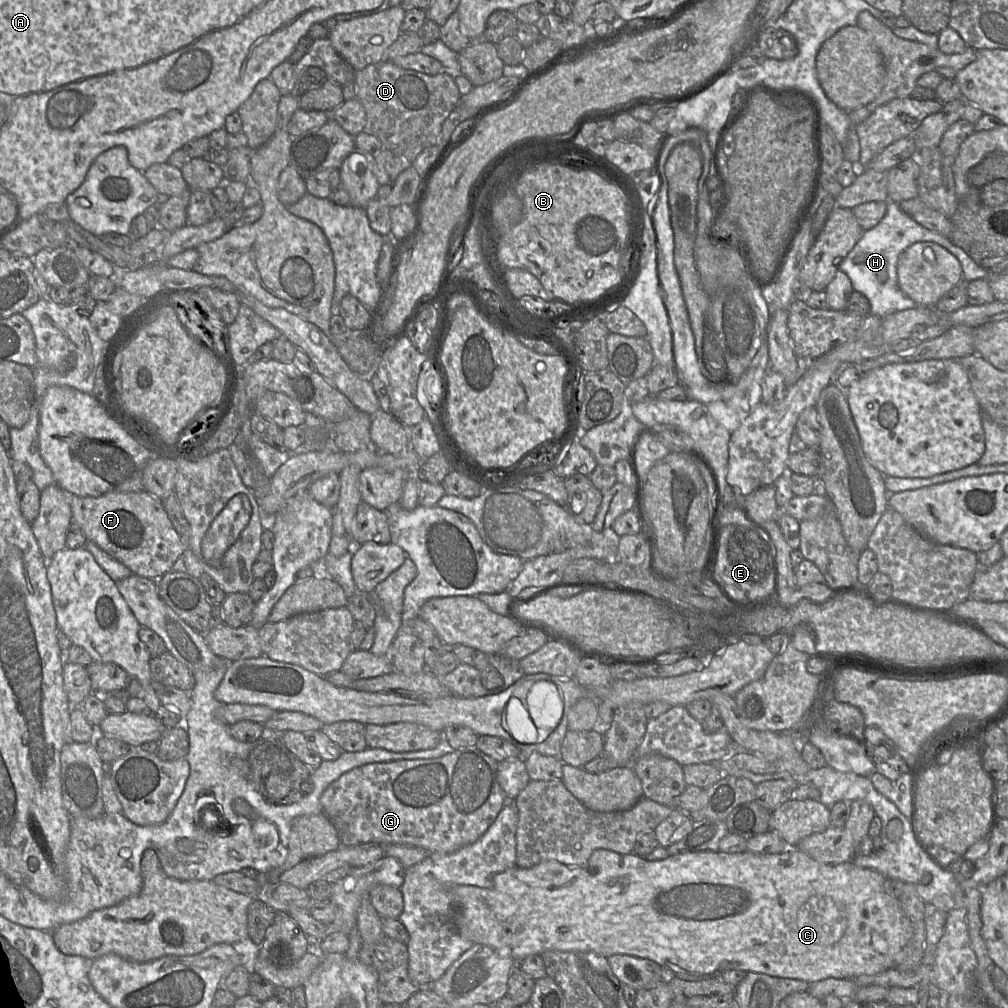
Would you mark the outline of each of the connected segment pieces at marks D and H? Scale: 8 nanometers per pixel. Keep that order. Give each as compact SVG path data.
M381 60L355 73L356 98L366 113L365 132L376 136L387 149L412 163L427 147L438 143L442 125L458 105L461 94L454 76L443 71L428 75Z
M887 200L887 211L883 219L873 228L864 231L859 242L839 265L839 269L848 275L854 290L861 292L868 298L872 314L885 317L893 312L919 306L900 289L897 263L899 255L907 247L924 241L935 242L951 252L959 260L965 280L987 279L989 276L989 272L976 264L961 247L953 244L941 234L919 224L904 212L898 203Z

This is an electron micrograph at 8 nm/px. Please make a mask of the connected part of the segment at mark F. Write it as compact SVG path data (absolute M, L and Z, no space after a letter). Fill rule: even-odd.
M111 491L100 497L71 496L71 510L73 521L80 527L86 539L120 561L132 574L158 580L172 570L174 562L188 548L182 543L178 532L170 521L162 505L162 500L146 491Z

